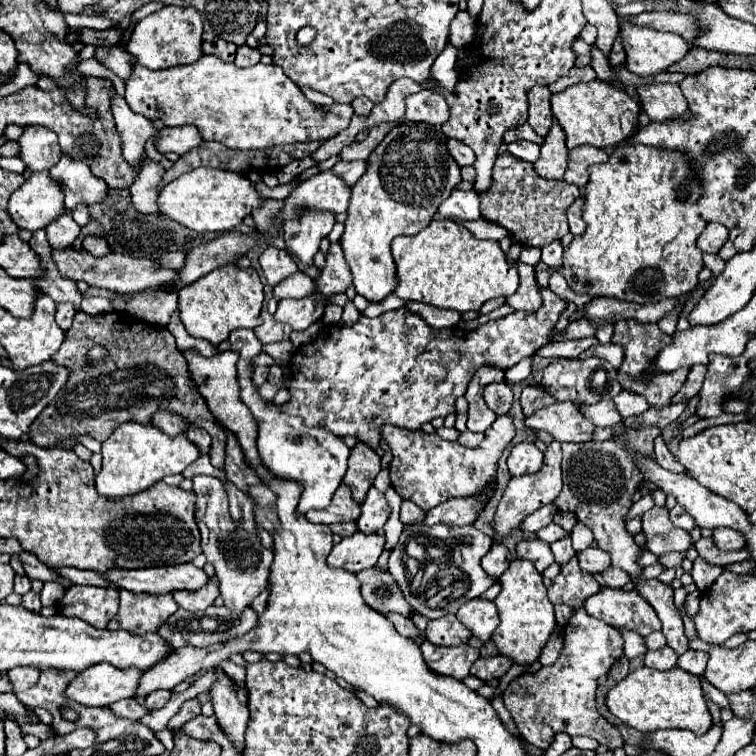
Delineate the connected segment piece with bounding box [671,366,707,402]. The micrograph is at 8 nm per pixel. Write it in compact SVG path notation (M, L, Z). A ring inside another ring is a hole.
M693 366L689 376L687 376L687 382L681 386L679 394L675 394L675 398L671 398L671 402L683 402L683 400L689 400L689 398L697 396L701 386L703 386L705 372L707 372L707 366Z

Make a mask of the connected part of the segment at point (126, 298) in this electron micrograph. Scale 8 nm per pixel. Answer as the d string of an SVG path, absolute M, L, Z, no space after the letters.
M139 292L139 294L115 294L111 300L113 310L129 312L137 318L167 326L173 310L177 308L177 294L171 292Z

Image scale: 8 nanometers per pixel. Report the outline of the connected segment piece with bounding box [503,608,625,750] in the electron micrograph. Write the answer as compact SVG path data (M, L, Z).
M585 608L575 610L569 624L563 628L563 634L565 648L559 660L553 666L543 666L537 674L523 674L513 678L503 692L503 702L511 712L521 736L541 750L547 750L559 732L569 736L589 736L609 750L615 750L625 742L619 730L597 712L595 690L599 676L607 674L615 660L621 656L623 638L619 630L605 624L603 620L589 616Z

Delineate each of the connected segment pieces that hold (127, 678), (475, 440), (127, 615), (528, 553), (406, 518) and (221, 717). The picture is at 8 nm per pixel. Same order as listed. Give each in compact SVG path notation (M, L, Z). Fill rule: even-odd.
M111 664L89 666L75 678L65 694L69 700L81 702L85 706L111 706L123 698L135 698L135 686L143 670L119 670Z
M469 430L461 432L459 438L457 438L457 442L467 446L467 448L477 448L481 444L481 440L483 440L483 434L475 434L475 432L469 432Z
M121 592L121 606L117 616L109 622L109 630L127 630L131 634L157 632L171 614L177 612L173 594L135 594Z
M523 540L517 544L517 558L529 560L539 572L543 572L553 562L553 552L543 540Z
M403 500L401 510L399 510L399 518L401 518L403 524L415 524L415 522L423 522L425 512L419 506L415 506L413 502Z
M217 670L219 680L211 688L211 702L215 708L215 718L221 724L223 732L229 736L229 740L237 746L237 750L243 752L243 734L249 720L249 710L245 704L237 700L237 694L233 692L233 680L225 676L225 672Z

